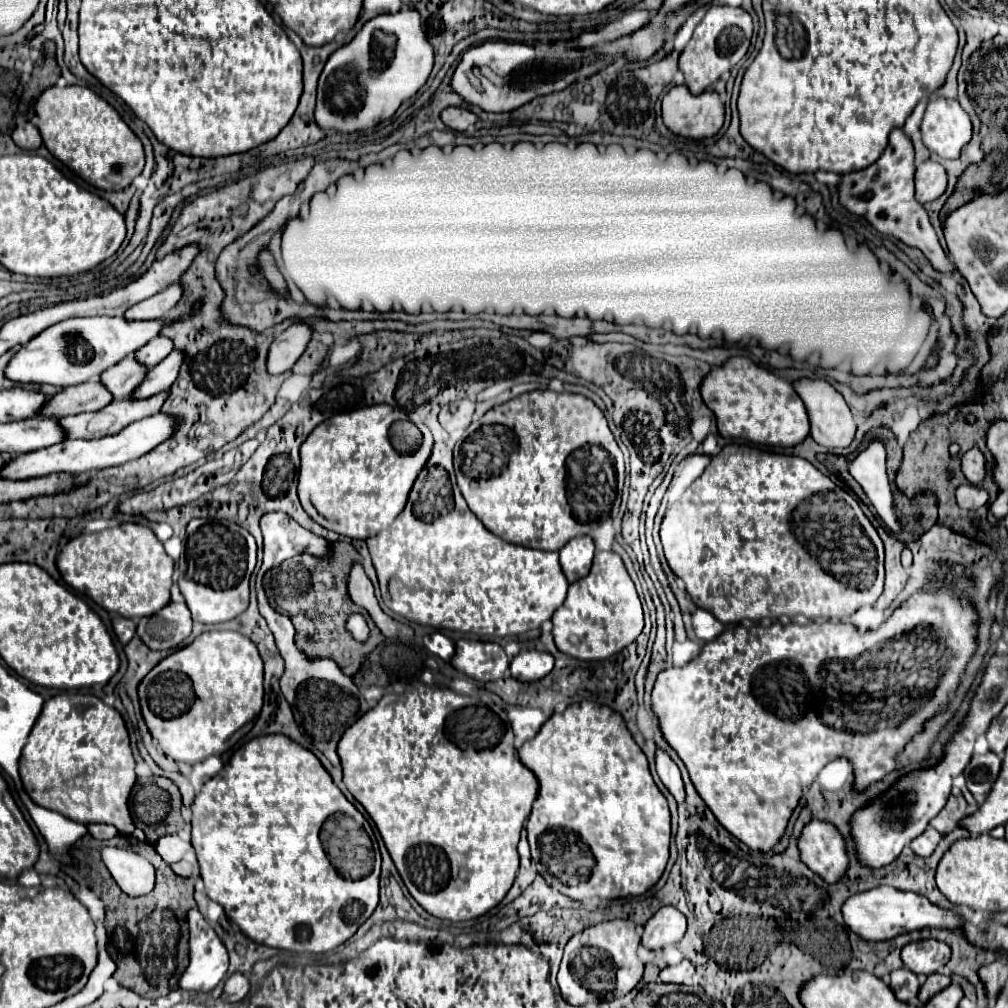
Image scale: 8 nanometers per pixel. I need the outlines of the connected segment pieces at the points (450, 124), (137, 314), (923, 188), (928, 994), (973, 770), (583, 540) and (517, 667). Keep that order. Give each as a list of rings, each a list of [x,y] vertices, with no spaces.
[[[449,106],[441,112],[441,120],[447,128],[457,130],[457,132],[465,132],[467,128],[471,128],[477,122],[477,116],[467,110],[467,108],[459,108],[459,106]]]
[[[175,282],[167,290],[151,296],[151,298],[147,298],[143,302],[137,302],[135,306],[131,306],[125,312],[125,318],[127,320],[155,320],[155,318],[163,318],[181,300],[181,296],[183,296],[183,286],[181,286],[181,282]]]
[[[923,162],[915,172],[915,198],[921,204],[937,200],[947,190],[947,172],[937,162]]]
[[[939,972],[929,974],[929,976],[927,976],[927,980],[923,982],[921,990],[919,990],[919,1002],[921,1002],[921,1004],[925,1004],[925,1002],[927,1002],[927,1000],[931,1000],[939,990],[947,988],[949,984],[951,984],[951,978],[949,978],[949,976],[939,974]]]
[[[987,750],[985,754],[973,754],[969,764],[963,770],[963,776],[967,780],[967,788],[971,794],[987,794],[997,780],[997,774],[1001,770],[1001,758]]]
[[[591,536],[573,538],[571,542],[567,542],[563,546],[559,556],[561,556],[563,574],[565,574],[569,584],[573,584],[573,582],[581,580],[583,576],[587,576],[587,572],[591,568],[593,554],[595,554],[595,544],[593,544]]]
[[[521,650],[511,660],[511,676],[521,682],[537,682],[553,670],[555,658],[549,652]]]

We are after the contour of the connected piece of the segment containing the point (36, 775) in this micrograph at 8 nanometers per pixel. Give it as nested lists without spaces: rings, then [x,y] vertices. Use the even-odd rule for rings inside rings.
[[[59,694],[45,702],[25,746],[25,752],[19,762],[19,774],[23,786],[31,800],[43,808],[55,810],[73,818],[81,824],[113,824],[121,834],[131,834],[135,830],[131,812],[129,812],[129,794],[137,780],[135,774],[135,758],[129,742],[127,726],[121,714],[107,706],[103,700],[91,694]]]

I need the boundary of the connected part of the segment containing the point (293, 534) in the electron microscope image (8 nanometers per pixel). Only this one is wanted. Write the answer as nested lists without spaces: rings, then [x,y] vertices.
[[[271,512],[261,518],[263,532],[263,566],[259,572],[259,580],[263,580],[265,572],[279,566],[283,560],[309,552],[313,556],[329,556],[327,540],[311,534],[301,528],[293,518],[283,512]]]

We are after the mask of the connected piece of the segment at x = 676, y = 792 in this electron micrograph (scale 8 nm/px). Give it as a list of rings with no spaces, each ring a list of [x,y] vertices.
[[[657,748],[657,774],[659,774],[661,782],[665,784],[665,788],[673,794],[673,798],[677,802],[683,802],[685,800],[685,788],[683,788],[681,772],[679,772],[677,764],[661,748]]]

